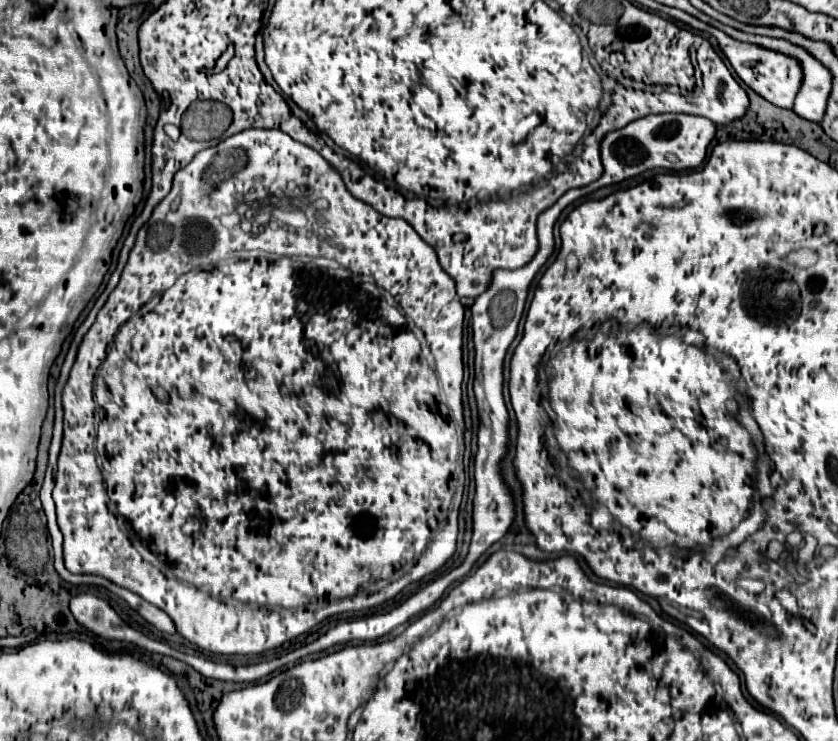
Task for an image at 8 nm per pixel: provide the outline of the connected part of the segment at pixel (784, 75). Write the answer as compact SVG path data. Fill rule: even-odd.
M725 36L725 40L717 40L717 42L719 42L721 52L727 56L733 70L737 72L737 76L751 90L755 90L761 98L765 98L773 106L779 106L779 108L793 106L793 98L795 98L795 94L797 94L797 90L801 86L801 80L803 80L803 72L801 72L799 64L793 58L789 58L785 54L779 54L779 52L765 50L761 46L753 46L753 44L733 40L729 36Z

